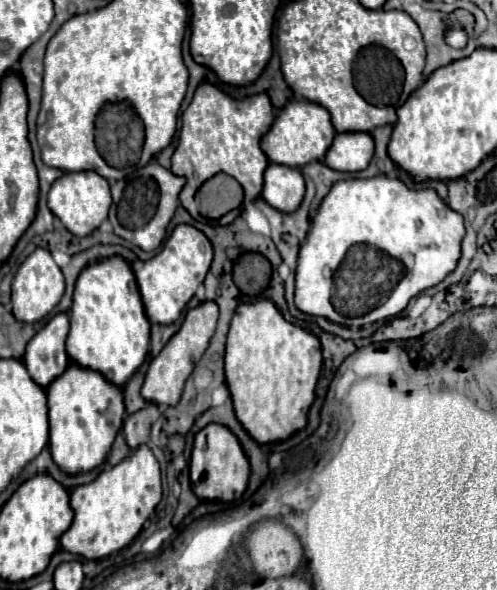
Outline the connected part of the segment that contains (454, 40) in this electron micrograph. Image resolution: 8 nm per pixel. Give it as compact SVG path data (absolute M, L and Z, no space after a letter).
M447 30L445 38L447 38L447 44L453 48L463 48L467 42L467 36L463 30Z

